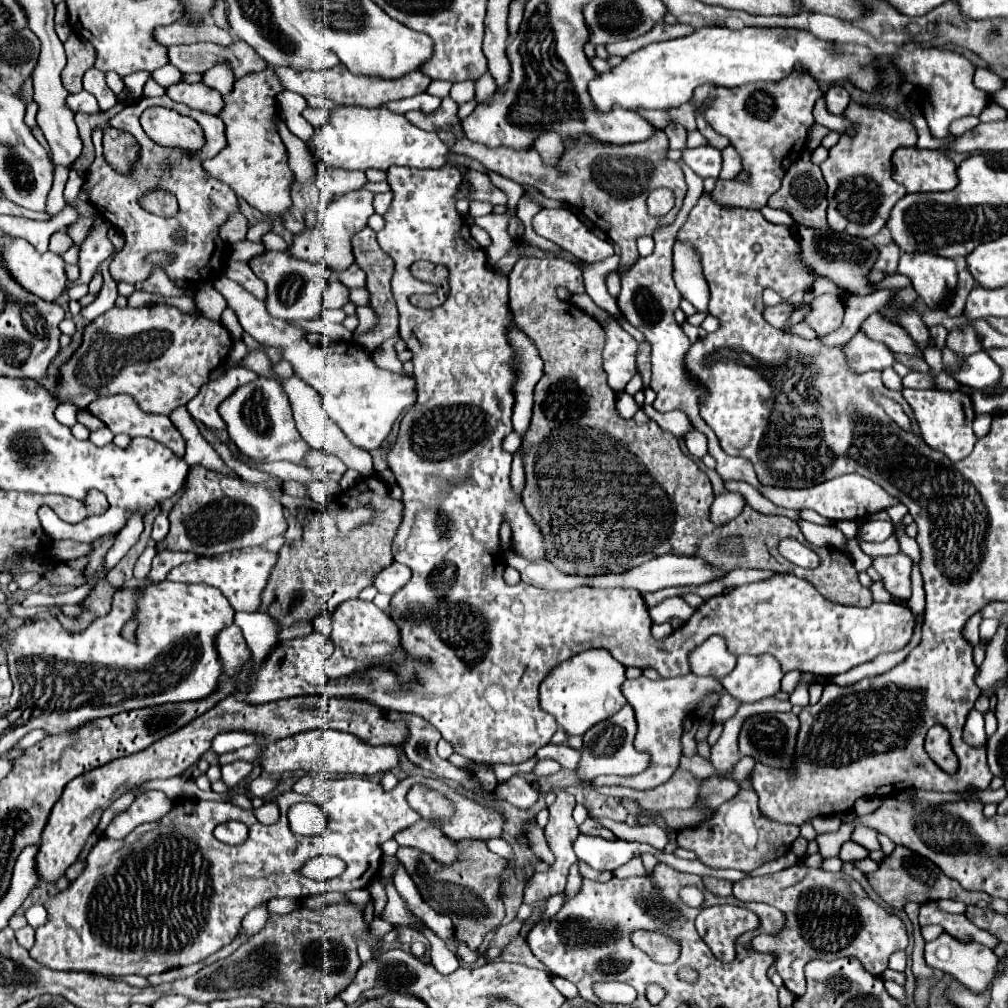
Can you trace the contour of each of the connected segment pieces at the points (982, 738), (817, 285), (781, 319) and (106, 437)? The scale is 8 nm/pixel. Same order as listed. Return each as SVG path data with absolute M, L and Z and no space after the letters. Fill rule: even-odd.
M973 709L967 717L967 723L965 723L965 731L963 731L963 739L969 743L969 745L985 745L987 743L987 735L985 735L984 717Z
M819 278L814 282L811 289L805 292L802 304L795 305L795 308L799 309L801 306L811 303L816 297L826 293L842 296L843 290L839 288L838 292L838 286L833 283L833 281L825 278Z
M781 303L781 305L775 305L775 307L765 307L765 309L763 309L763 317L765 317L767 323L771 323L773 327L781 329L781 327L787 323L791 311L793 311L793 307L791 307L789 303Z
M104 425L101 429L90 434L89 439L93 444L98 447L105 446L106 444L113 441L114 435L111 431Z

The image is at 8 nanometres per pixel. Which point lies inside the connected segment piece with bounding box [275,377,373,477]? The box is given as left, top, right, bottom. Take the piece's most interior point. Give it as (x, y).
(318, 431)

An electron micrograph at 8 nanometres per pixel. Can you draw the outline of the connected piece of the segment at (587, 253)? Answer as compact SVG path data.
M541 209L533 217L535 233L558 245L568 245L568 251L575 253L581 261L593 263L613 255L613 247L593 235L569 209Z

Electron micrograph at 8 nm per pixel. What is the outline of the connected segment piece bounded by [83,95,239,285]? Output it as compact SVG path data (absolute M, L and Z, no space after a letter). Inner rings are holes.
M163 95L163 97L141 97L137 103L125 105L125 109L111 119L111 127L129 131L141 145L141 157L139 157L133 173L131 175L119 175L103 157L103 147L101 147L103 131L95 129L97 157L95 157L91 169L87 171L83 189L91 189L91 195L89 195L91 205L97 207L97 211L113 227L117 227L125 237L127 247L123 247L121 253L125 253L125 257L129 257L129 259L113 259L113 263L109 267L113 279L115 281L127 281L131 285L147 279L153 265L147 263L145 257L149 253L153 253L153 251L167 251L167 253L171 253L175 257L171 265L161 267L167 273L167 277L169 279L197 281L201 267L205 267L207 261L213 259L213 253L217 249L217 241L221 241L219 239L219 225L225 223L229 213L239 211L235 191L229 185L225 185L225 183L217 181L215 177L211 177L201 167L203 159L215 157L225 147L225 125L223 125L223 121L219 117L215 117L215 115L191 109L191 107L187 107L183 103L175 103L167 95ZM151 105L163 105L163 107L175 109L175 111L179 111L183 115L193 117L201 127L205 127L207 143L205 143L205 149L199 153L199 157L187 157L185 153L179 153L177 149L159 147L157 143L153 143L143 133L143 127L139 123L139 115ZM153 187L165 187L167 191L175 193L175 197L179 201L177 217L169 217L169 219L167 217L157 217L157 215L145 211L139 205L139 197L145 191L153 189Z

